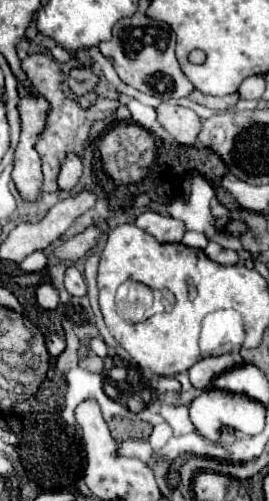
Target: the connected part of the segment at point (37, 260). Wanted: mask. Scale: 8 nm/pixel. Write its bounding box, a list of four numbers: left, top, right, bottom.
[19,250,47,272]

